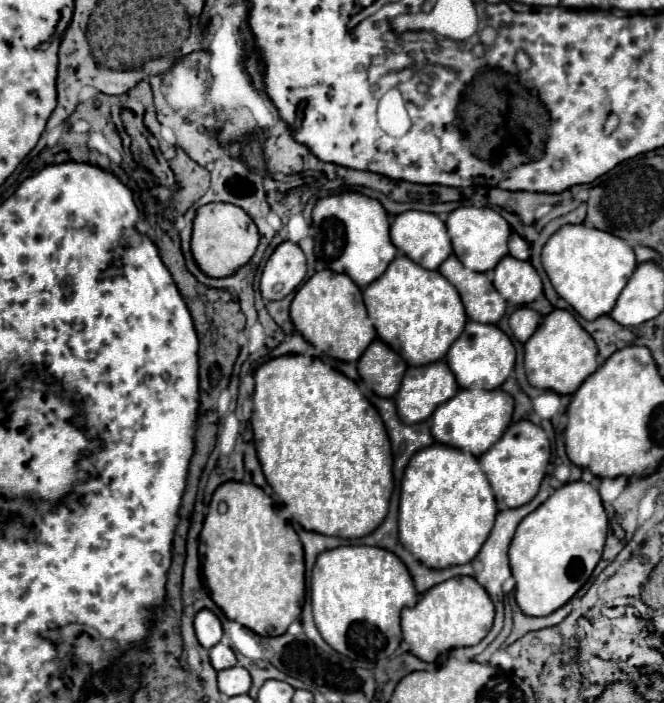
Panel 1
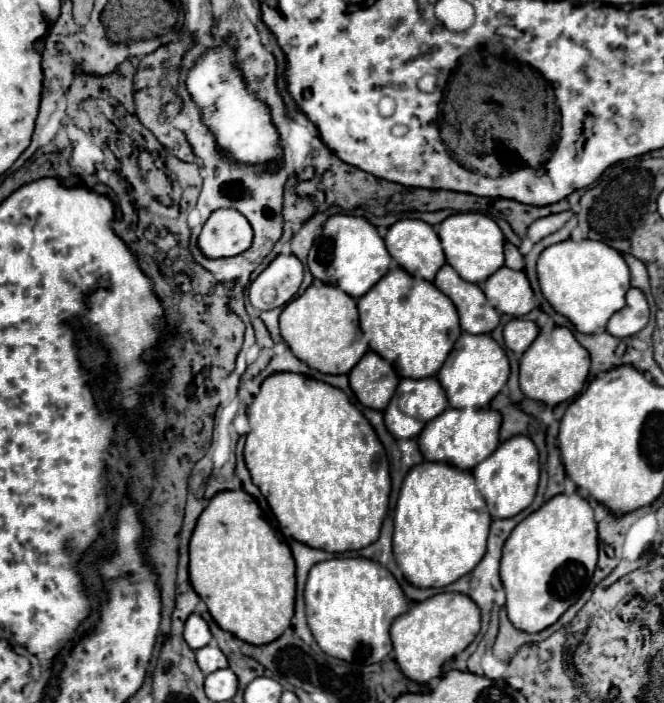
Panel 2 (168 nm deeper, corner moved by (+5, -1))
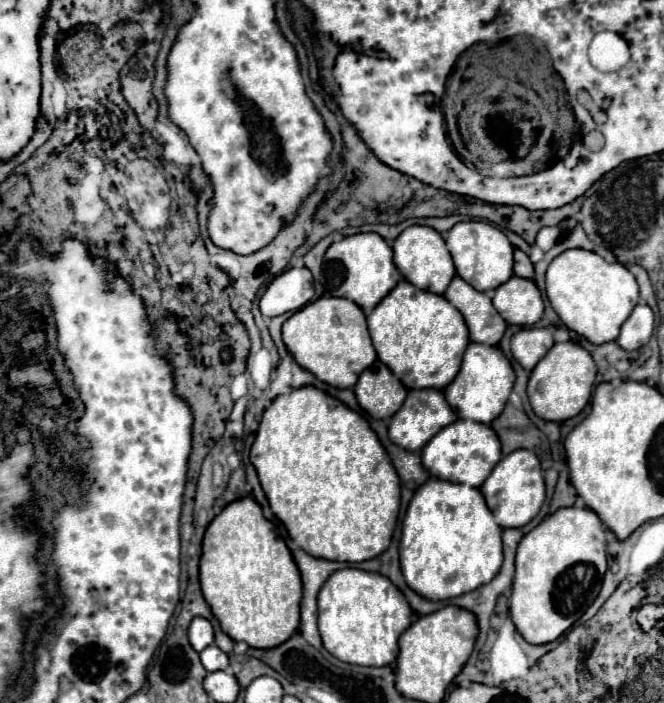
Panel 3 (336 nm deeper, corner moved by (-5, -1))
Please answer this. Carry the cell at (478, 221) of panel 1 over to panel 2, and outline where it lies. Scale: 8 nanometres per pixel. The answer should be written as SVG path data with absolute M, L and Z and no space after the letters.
M455 213L437 225L437 235L441 239L447 263L469 283L481 283L503 267L503 245L505 237L499 225L481 213Z

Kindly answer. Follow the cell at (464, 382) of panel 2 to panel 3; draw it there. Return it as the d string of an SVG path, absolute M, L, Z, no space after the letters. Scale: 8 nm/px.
M469 343L457 377L443 389L443 393L445 393L447 401L451 403L453 411L461 419L491 423L503 411L503 407L511 395L513 383L515 383L515 371L511 367L511 361L501 353L499 347Z

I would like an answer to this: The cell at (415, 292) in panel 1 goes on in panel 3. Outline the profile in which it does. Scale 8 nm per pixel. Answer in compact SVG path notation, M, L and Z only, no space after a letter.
M405 279L369 311L367 325L379 361L385 363L407 389L439 387L439 391L443 391L457 375L463 351L469 343L463 315L459 315L443 295L423 291Z

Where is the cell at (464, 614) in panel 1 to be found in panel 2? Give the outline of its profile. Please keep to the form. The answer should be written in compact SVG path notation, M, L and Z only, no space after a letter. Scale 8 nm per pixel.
M439 593L427 601L415 603L405 615L393 621L391 641L395 663L411 681L429 685L431 679L441 675L443 663L461 653L475 639L479 623L479 607L461 593Z

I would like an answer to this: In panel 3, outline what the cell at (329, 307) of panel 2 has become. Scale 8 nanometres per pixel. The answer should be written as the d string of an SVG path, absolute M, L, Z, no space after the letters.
M319 297L295 311L283 323L283 341L303 369L335 387L353 387L359 375L377 359L363 309L343 297Z

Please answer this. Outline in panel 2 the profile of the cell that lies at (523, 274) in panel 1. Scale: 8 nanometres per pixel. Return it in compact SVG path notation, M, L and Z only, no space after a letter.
M501 267L489 277L483 283L483 293L499 313L511 317L523 317L535 307L533 291L525 273L509 267Z

